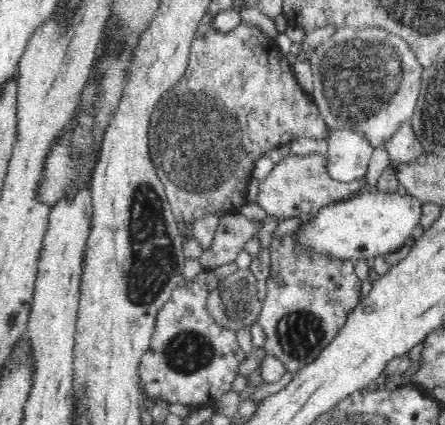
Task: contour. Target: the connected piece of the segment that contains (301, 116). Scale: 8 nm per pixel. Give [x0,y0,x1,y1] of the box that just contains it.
[148,23,330,221]

